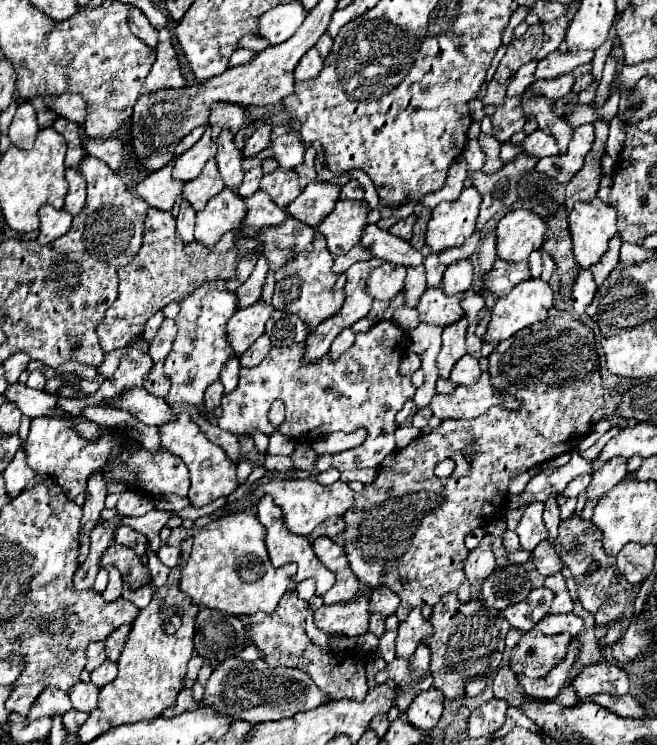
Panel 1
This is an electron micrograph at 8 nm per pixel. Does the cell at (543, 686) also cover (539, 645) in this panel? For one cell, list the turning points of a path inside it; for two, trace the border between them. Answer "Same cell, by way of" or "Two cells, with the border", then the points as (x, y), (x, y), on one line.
Two cells, with the border (523, 675), (531, 678), (546, 676), (546, 673), (549, 673), (554, 668), (554, 665), (557, 665), (561, 660)

